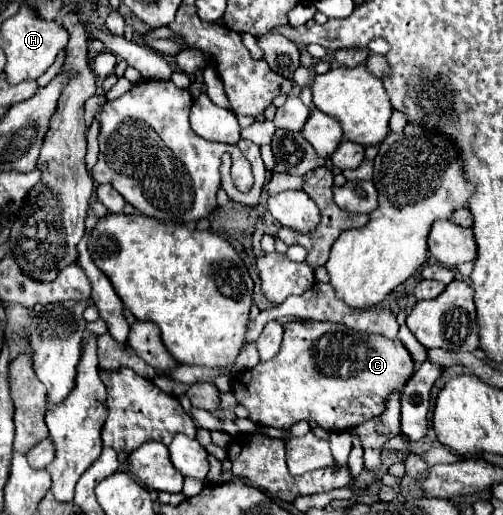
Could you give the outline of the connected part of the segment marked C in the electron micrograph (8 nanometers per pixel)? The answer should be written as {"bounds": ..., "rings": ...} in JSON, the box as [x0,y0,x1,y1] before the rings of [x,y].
{"bounds":[232,321,414,431],"rings":[[[288,321],[284,323],[284,341],[272,361],[262,361],[254,369],[240,373],[232,381],[232,391],[240,405],[250,411],[254,423],[290,429],[298,421],[316,421],[326,431],[350,431],[356,425],[384,413],[386,399],[400,391],[414,373],[414,361],[402,341],[372,337],[346,325],[322,321]]]}

